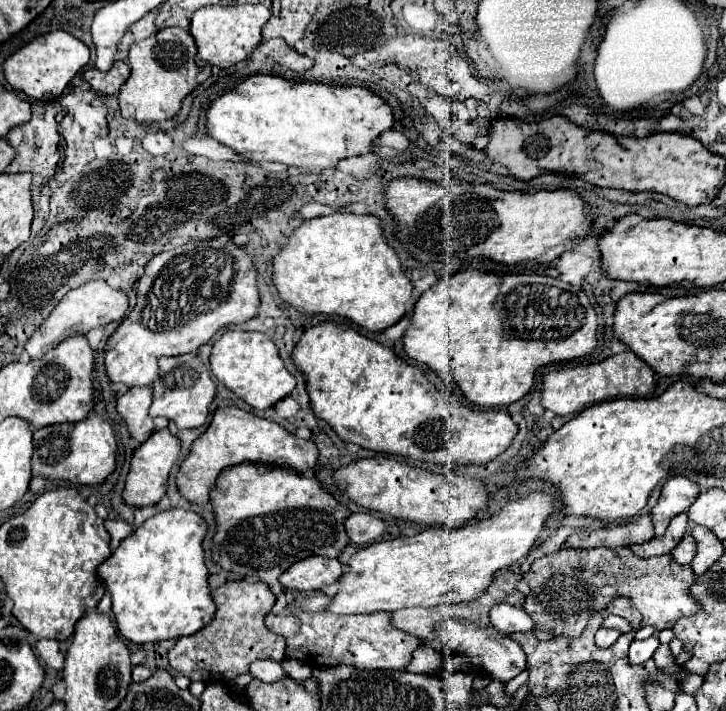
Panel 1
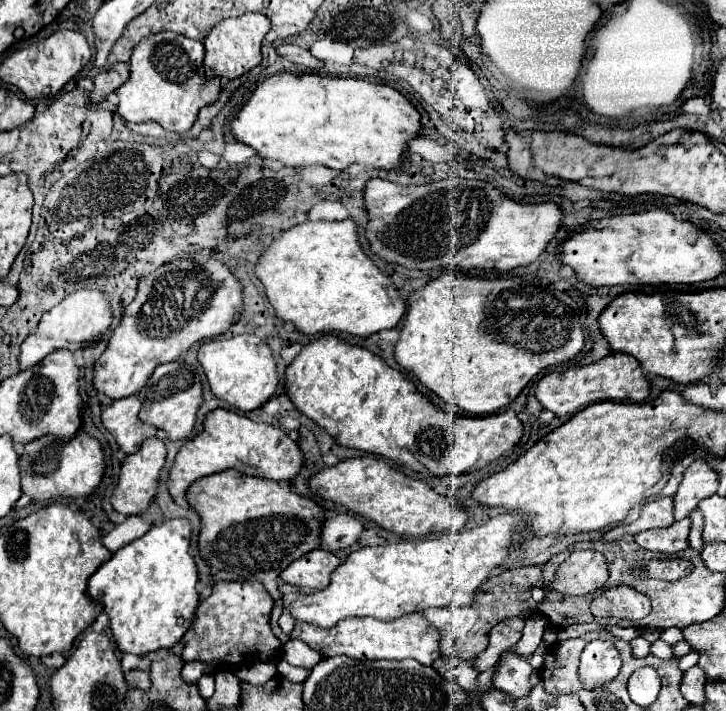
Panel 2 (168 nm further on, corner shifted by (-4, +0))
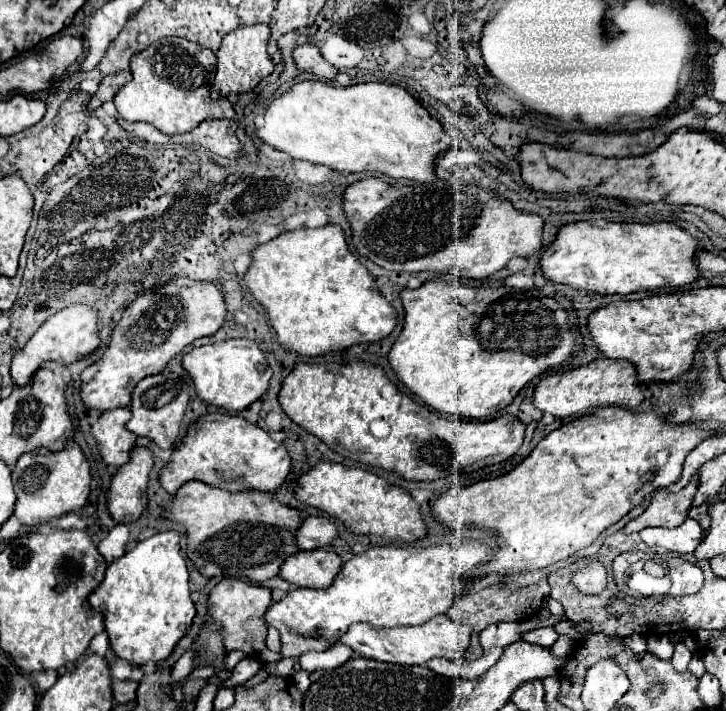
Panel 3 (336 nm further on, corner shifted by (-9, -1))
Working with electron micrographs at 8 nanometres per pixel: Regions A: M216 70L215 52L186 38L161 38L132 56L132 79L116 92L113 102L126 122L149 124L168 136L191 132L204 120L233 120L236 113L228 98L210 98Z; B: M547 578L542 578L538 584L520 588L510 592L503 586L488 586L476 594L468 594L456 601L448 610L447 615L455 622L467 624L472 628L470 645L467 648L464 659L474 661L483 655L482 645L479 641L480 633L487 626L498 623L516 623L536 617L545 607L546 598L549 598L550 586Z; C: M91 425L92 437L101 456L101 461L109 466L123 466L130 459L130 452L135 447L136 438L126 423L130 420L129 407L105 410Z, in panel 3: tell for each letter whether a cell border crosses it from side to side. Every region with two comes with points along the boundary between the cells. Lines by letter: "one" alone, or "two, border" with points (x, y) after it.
A: one
B: one
C: one

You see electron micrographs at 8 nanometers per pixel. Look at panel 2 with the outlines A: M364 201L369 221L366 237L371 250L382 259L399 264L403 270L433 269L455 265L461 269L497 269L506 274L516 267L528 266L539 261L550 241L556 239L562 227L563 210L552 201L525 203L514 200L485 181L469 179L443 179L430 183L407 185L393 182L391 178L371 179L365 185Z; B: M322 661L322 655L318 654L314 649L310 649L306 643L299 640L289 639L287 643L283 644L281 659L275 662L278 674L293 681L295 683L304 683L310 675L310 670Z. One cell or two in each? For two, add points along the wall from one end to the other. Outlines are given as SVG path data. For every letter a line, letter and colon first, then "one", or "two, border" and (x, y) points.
A: one
B: two, border (281, 659), (298, 666), (303, 666), (309, 671)

